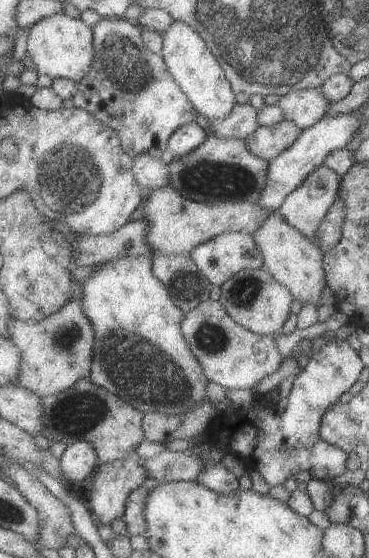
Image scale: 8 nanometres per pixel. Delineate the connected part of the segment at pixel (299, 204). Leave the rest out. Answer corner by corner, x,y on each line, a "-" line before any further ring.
323,165
315,172
312,172
302,185
299,185
293,191
283,204
279,207
278,213
283,220
291,225
297,232
300,232
308,241
317,244
316,234
321,226
323,219
327,216
329,209
333,206
335,199
338,197
340,187
340,178
329,168

